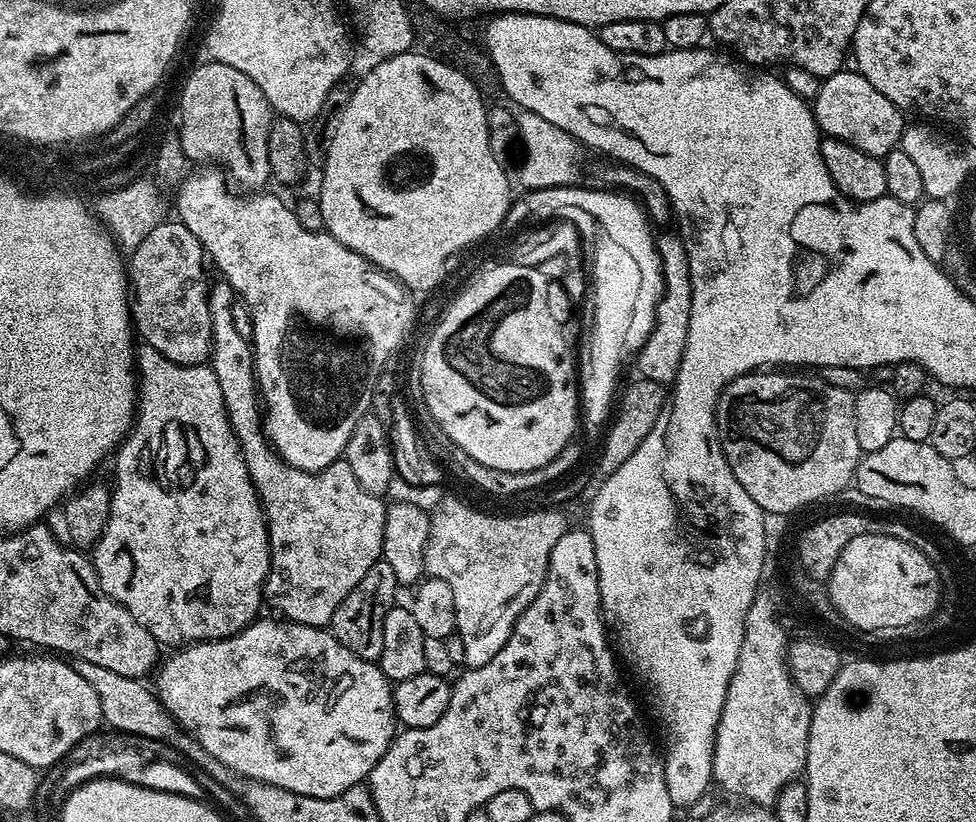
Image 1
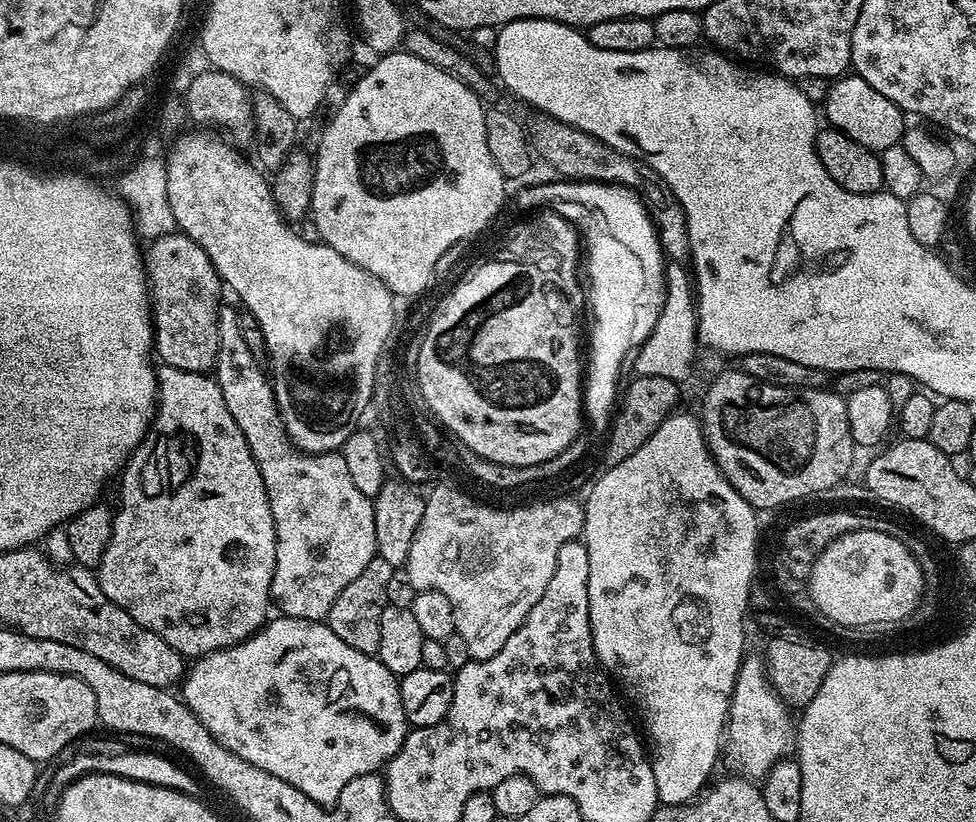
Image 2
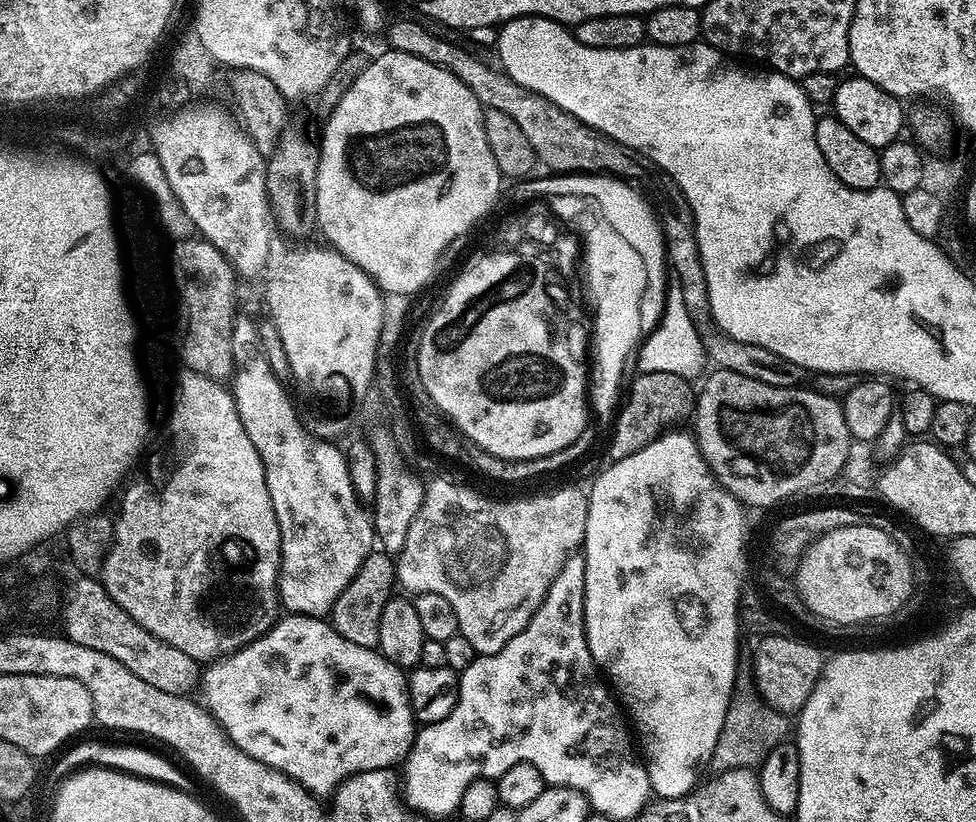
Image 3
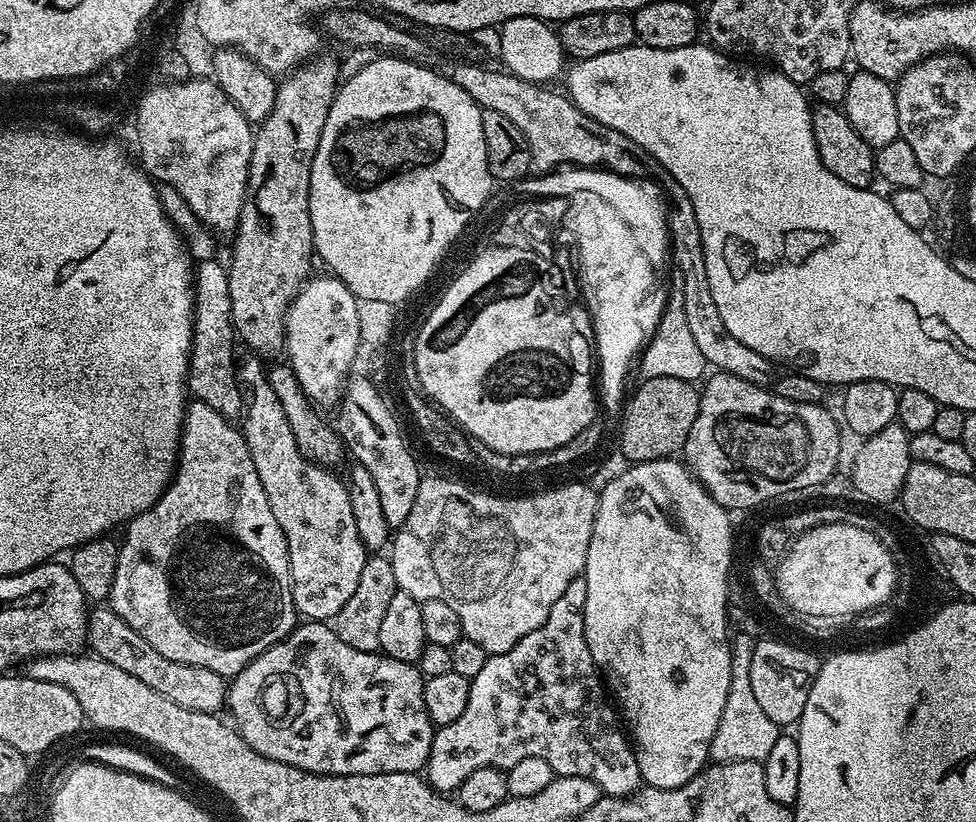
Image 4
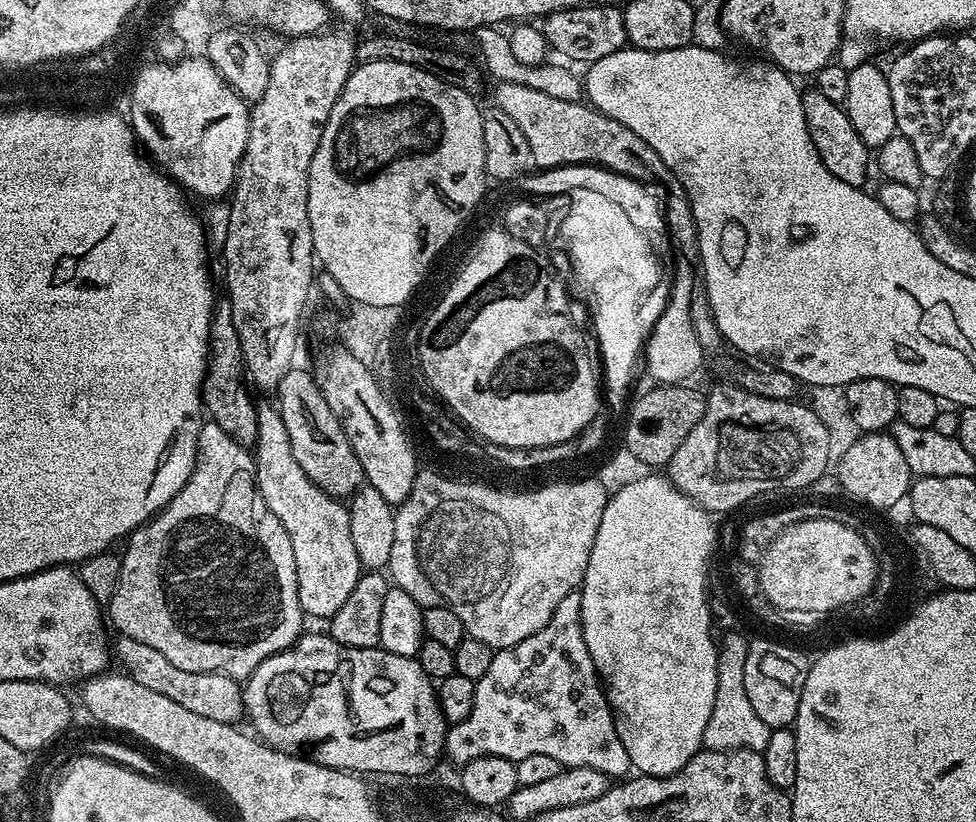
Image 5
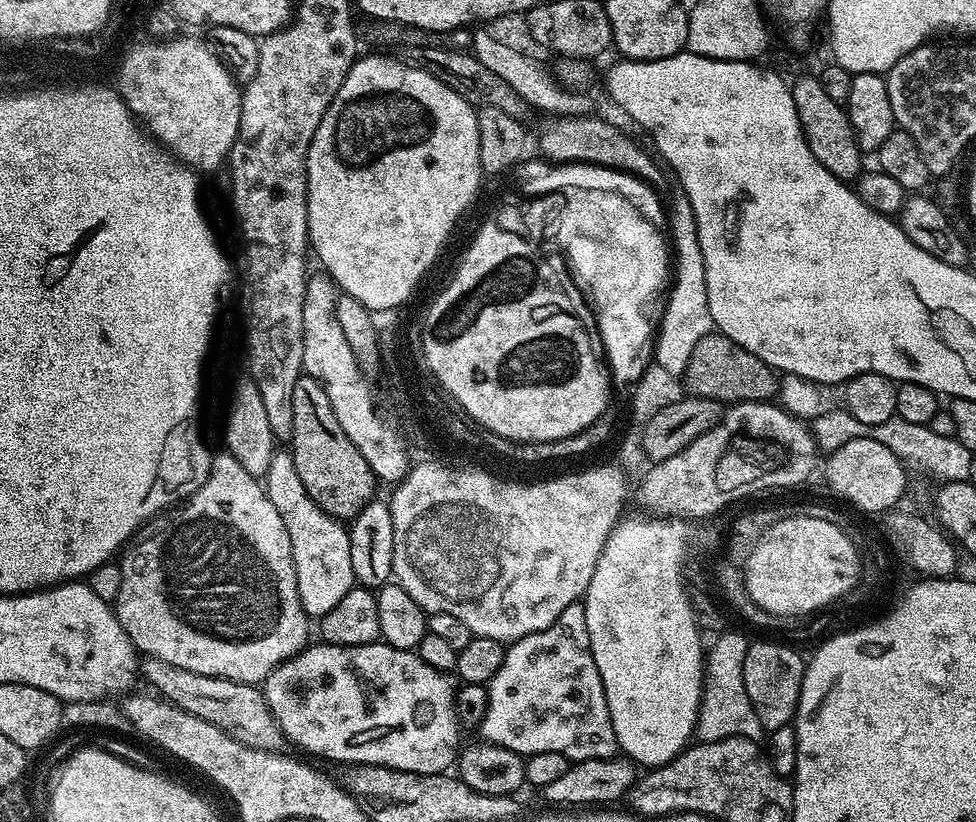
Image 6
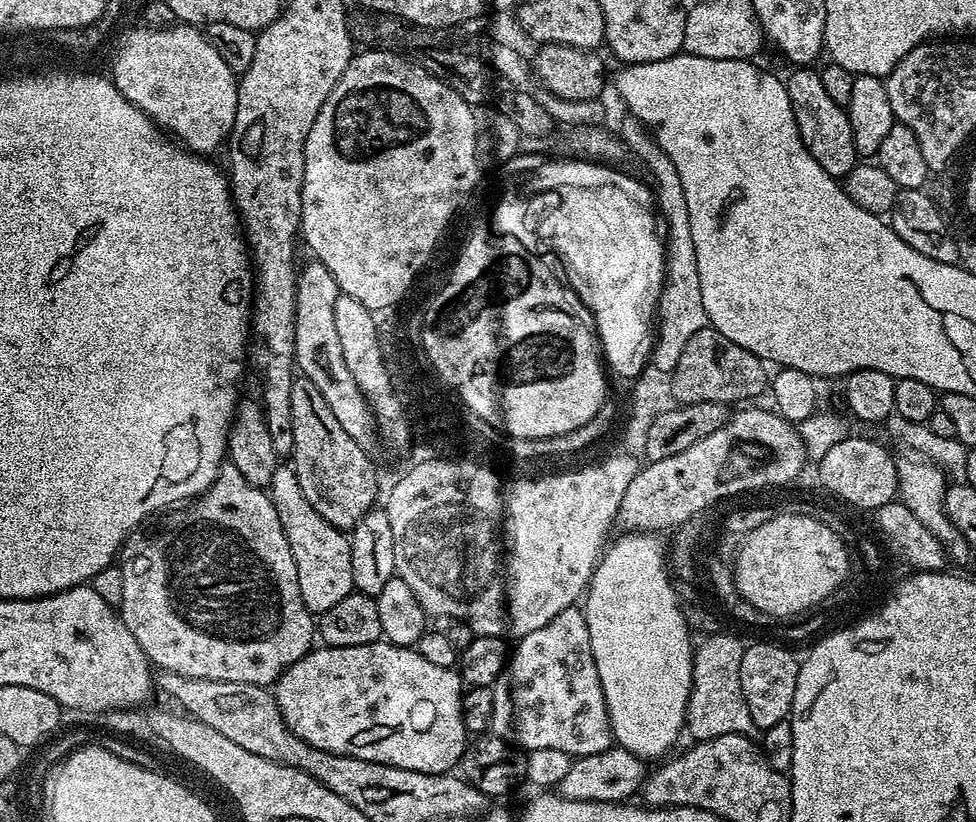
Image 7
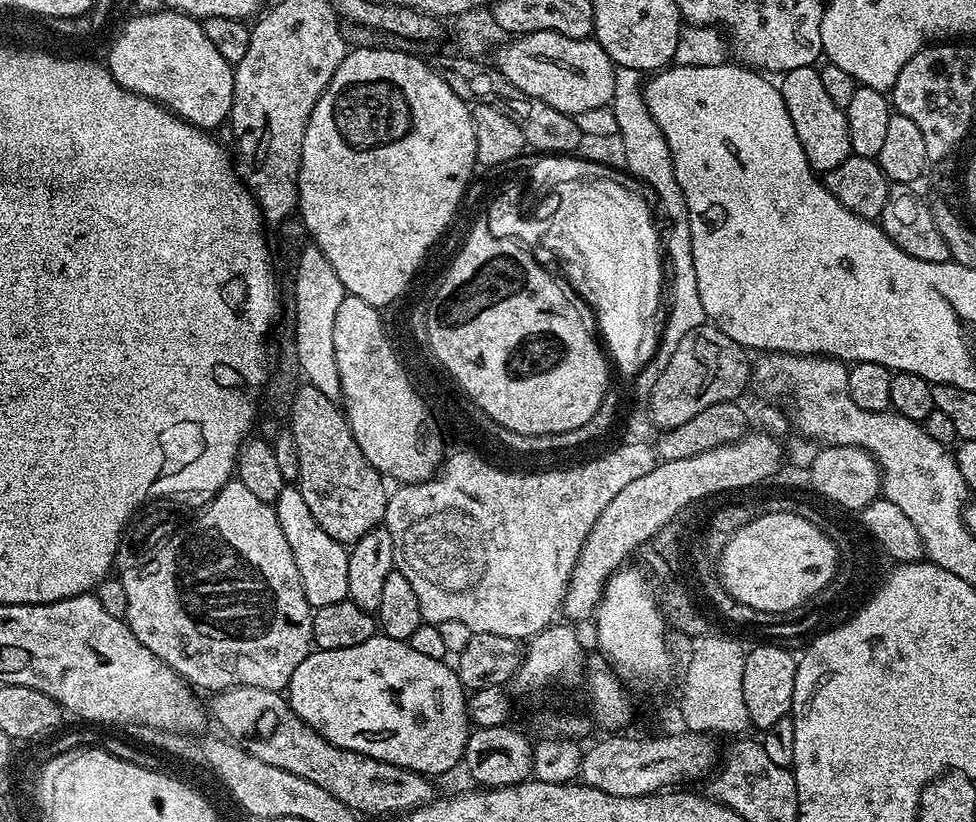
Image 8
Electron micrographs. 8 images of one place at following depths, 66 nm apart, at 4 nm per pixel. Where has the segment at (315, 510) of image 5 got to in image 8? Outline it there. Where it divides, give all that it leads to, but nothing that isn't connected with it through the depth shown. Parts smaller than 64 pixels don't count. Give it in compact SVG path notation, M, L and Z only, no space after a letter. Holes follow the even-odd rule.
M285 486L275 502L278 526L282 526L282 534L286 534L286 542L290 542L290 550L294 554L294 566L298 566L298 574L302 578L302 590L306 594L306 602L313 609L322 606L334 606L334 602L342 602L348 599L348 583L346 582L346 570L348 569L349 549L339 544L318 522L314 522L314 514L310 514L310 506L306 506L306 498L302 498L299 487Z

